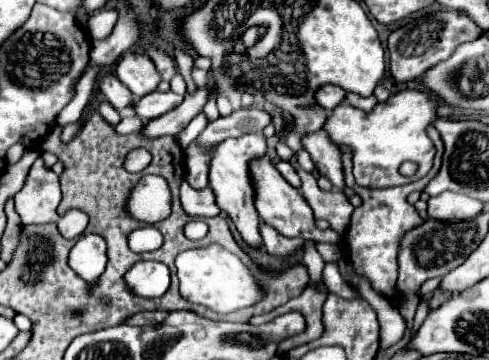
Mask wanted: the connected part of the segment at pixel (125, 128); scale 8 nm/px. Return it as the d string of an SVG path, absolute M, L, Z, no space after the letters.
M127 116L127 118L123 118L123 120L115 126L115 130L117 130L119 134L133 134L133 132L141 132L143 126L145 126L145 124L143 124L137 116Z

